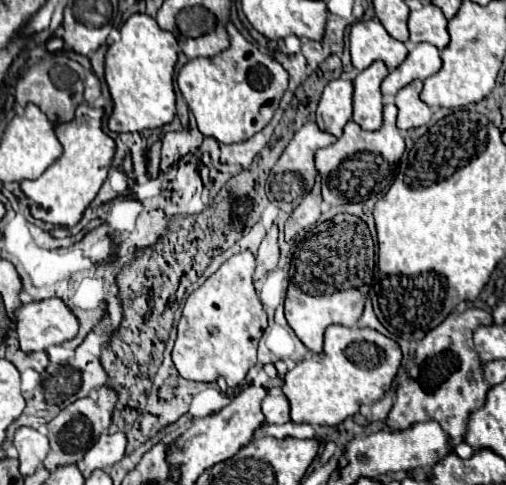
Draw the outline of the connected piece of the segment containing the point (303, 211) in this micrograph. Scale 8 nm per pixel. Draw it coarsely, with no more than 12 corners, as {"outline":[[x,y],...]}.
{"outline":[[319,181],[285,223],[285,241],[321,217]]}

